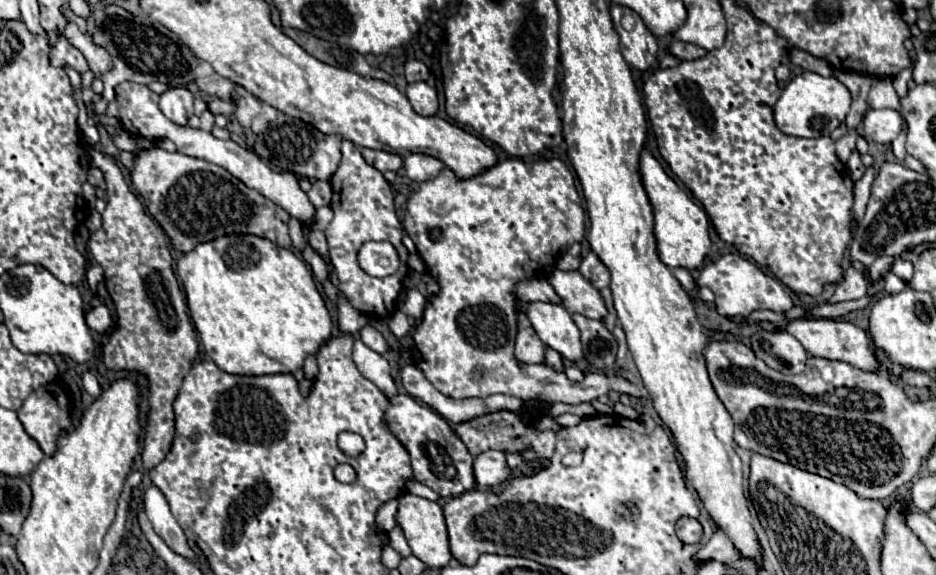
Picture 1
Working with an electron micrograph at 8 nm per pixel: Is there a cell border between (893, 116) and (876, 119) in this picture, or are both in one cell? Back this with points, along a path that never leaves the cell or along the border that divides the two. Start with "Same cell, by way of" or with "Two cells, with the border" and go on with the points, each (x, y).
Same cell, by way of (884, 117)

